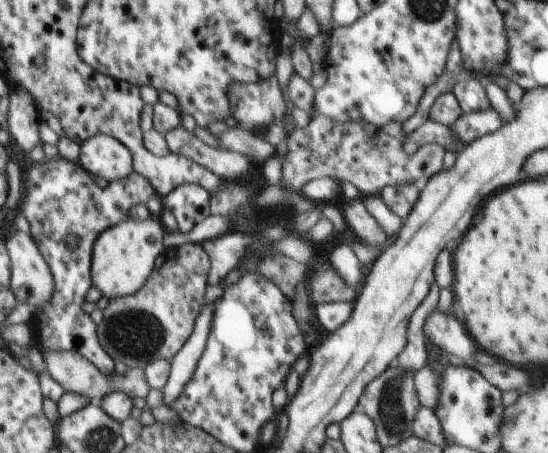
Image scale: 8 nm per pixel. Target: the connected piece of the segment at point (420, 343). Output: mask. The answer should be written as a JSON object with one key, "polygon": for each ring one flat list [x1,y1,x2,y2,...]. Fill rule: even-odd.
{"polygon":[[433,285,433,289,429,289,429,297,425,297,425,305,421,305,421,309,413,313,413,321,409,321,409,345,405,345,405,353,401,353,401,357,397,357,396,361,401,369,418,371,426,363,427,353,422,326,427,316,437,306,439,290,438,285]]}

